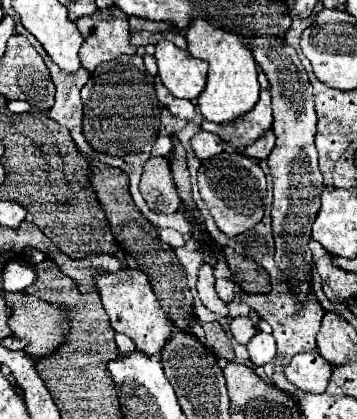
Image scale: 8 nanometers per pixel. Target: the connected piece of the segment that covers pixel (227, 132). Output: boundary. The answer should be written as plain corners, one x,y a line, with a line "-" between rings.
259,71
259,83
261,83
261,97
259,103
249,111
247,115
231,121
231,123
209,123
203,121
201,129
211,131
219,135
225,143
231,143
237,149
243,149
251,145
255,139
259,139
273,123
271,117
271,93
269,93
269,83
263,71

